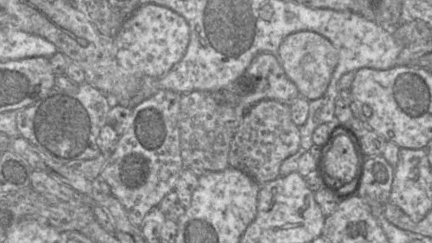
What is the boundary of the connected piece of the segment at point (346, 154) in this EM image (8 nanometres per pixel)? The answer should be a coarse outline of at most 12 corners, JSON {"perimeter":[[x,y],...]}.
{"perimeter":[[347,135],[322,147],[319,166],[343,185],[357,182],[360,154]]}

